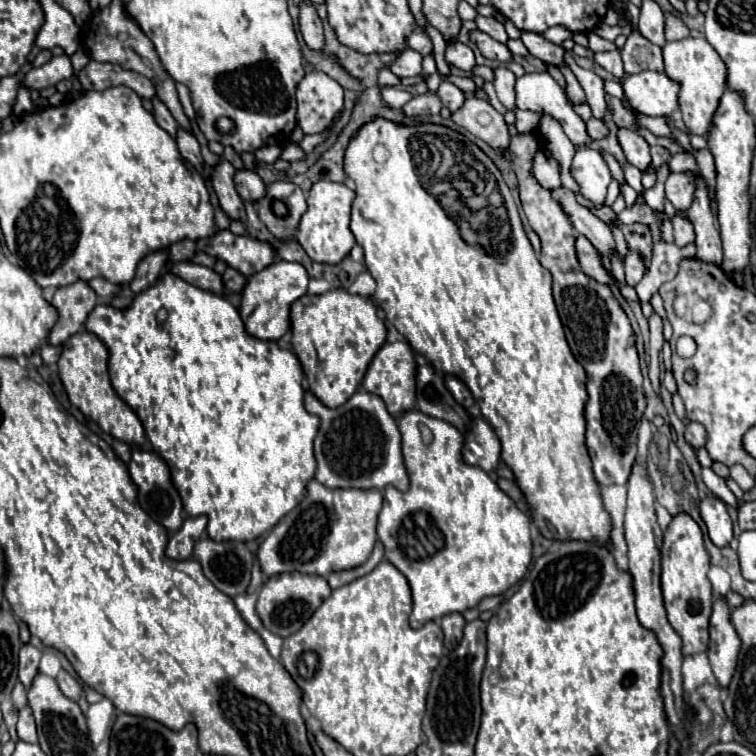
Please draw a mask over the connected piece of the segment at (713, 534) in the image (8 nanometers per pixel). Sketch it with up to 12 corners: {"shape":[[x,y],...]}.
{"shape":[[717,497],[701,501],[701,517],[717,547],[733,539],[727,507]]}

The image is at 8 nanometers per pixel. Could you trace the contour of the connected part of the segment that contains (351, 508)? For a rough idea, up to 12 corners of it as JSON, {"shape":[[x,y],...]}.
{"shape":[[327,489],[257,547],[267,577],[359,567],[377,541],[379,489]]}

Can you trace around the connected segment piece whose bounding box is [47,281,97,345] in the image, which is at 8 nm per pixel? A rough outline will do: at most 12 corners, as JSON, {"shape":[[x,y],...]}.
{"shape":[[85,281],[57,289],[49,345],[81,331],[97,305]]}

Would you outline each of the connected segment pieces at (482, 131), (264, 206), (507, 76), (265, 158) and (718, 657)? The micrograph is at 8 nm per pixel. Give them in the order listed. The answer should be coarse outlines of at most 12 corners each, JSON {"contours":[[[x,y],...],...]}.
{"contours":[[[467,95],[451,121],[511,157],[511,133],[489,101]],[[289,181],[267,187],[257,213],[281,241],[291,241],[307,211]],[[495,67],[493,85],[499,101],[515,109],[515,75]],[[265,145],[255,151],[259,163],[275,163],[283,147]],[[725,599],[713,605],[707,655],[723,689],[737,667],[741,639]]]}

